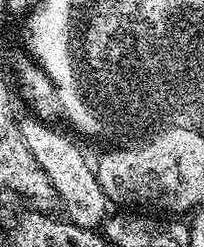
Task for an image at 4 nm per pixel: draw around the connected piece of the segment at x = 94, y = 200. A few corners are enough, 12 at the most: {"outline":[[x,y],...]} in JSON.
{"outline":[[19,119],[67,221],[103,227],[110,203],[71,133]]}

